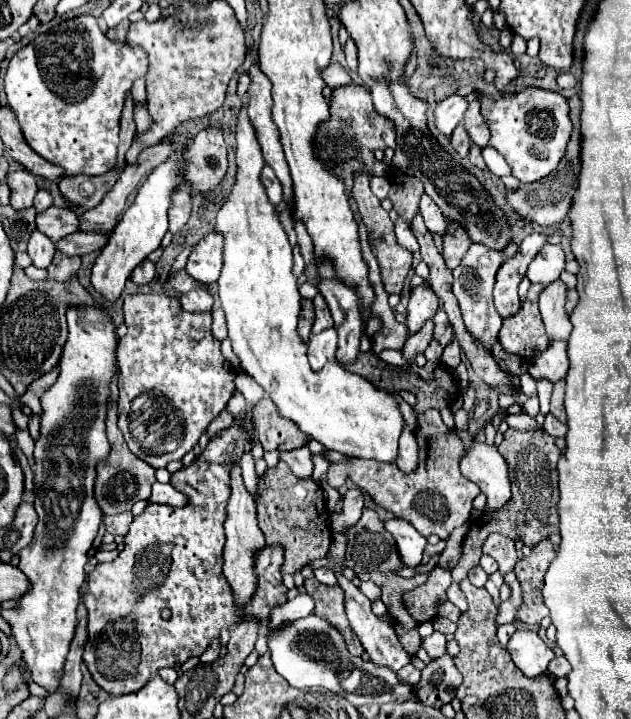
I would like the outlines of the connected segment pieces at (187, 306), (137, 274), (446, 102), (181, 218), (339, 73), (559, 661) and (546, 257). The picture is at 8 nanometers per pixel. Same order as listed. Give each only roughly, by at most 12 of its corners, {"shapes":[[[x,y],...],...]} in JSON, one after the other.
{"shapes":[[[188,292],[180,296],[186,312],[210,312],[208,292]],[[144,260],[134,272],[132,282],[144,286],[154,278],[154,262]],[[448,96],[434,110],[436,128],[450,136],[468,102]],[[190,190],[176,192],[170,232],[176,234],[190,218]],[[330,62],[320,74],[326,86],[352,82],[346,68]],[[564,656],[550,662],[548,672],[564,678],[570,672],[570,664]],[[546,244],[530,262],[530,284],[552,284],[564,270],[564,252]]]}

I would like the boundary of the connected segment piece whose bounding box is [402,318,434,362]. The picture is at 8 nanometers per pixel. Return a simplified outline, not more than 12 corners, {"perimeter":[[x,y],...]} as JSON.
{"perimeter":[[430,318],[416,334],[406,340],[402,352],[408,362],[424,352],[434,338]]}

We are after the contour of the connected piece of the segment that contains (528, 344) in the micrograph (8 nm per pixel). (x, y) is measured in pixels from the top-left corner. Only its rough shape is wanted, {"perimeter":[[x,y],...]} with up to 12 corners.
{"perimeter":[[542,288],[504,320],[500,344],[528,360],[548,348],[538,312]]}

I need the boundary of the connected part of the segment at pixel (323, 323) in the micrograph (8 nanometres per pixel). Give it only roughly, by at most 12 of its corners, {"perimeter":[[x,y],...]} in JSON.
{"perimeter":[[318,294],[316,306],[316,322],[312,332],[318,334],[332,328],[332,316],[324,298]]}

